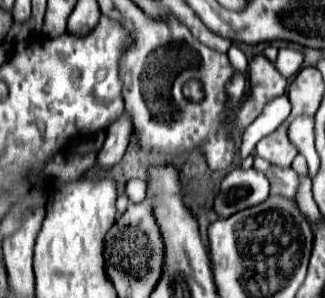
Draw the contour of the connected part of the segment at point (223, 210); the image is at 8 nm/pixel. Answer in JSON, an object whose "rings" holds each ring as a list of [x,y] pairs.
{"rings":[[[234,168],[228,172],[220,184],[220,194],[214,198],[214,210],[220,218],[228,218],[240,210],[256,206],[268,198],[268,178],[250,168]]]}

